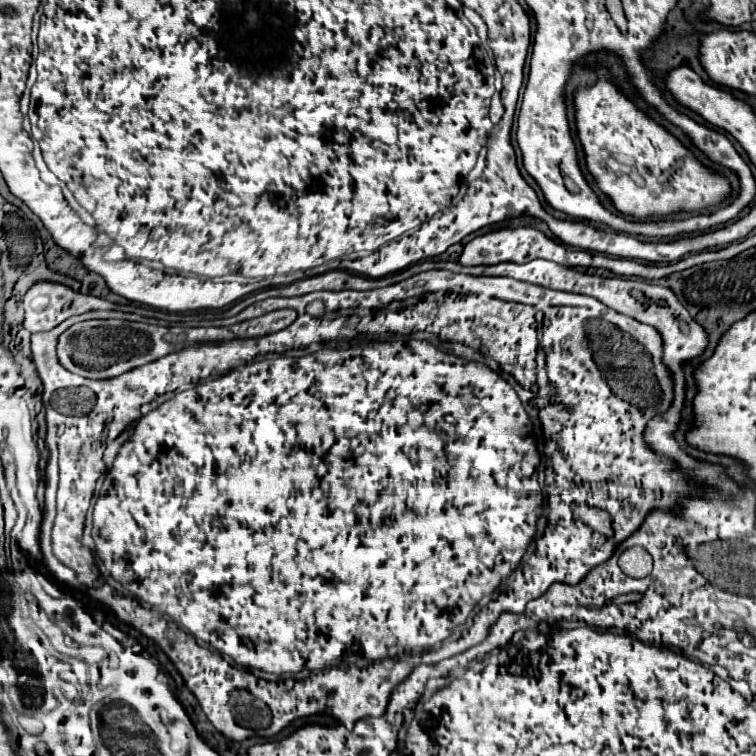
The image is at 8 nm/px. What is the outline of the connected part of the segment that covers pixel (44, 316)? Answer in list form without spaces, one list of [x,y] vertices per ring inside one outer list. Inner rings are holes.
[[[43,279],[43,281],[37,281],[35,285],[29,287],[29,291],[27,291],[25,297],[23,297],[23,308],[23,328],[27,329],[29,333],[39,333],[39,331],[53,329],[55,325],[59,325],[59,323],[65,321],[67,317],[79,315],[79,313],[85,313],[85,311],[91,311],[91,309],[125,310],[124,306],[119,306],[117,303],[109,303],[109,301],[99,299],[99,297],[93,297],[93,295],[83,295],[83,293],[73,291],[73,289],[67,287],[67,285],[51,283],[51,281],[45,281],[45,279]]]

